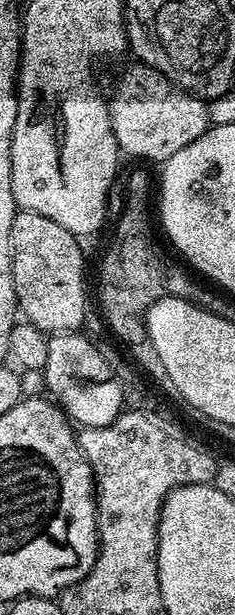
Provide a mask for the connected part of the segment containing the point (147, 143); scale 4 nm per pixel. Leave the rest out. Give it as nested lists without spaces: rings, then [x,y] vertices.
[[[132,64],[121,74],[113,95],[108,95],[109,119],[115,132],[117,149],[122,155],[146,158],[149,162],[164,164],[179,148],[187,148],[191,140],[199,140],[211,125],[209,107],[155,68]]]

